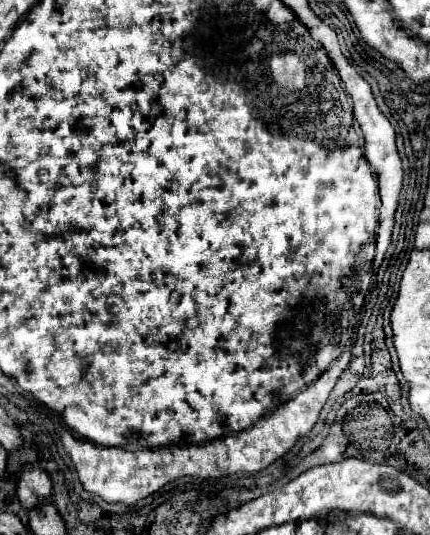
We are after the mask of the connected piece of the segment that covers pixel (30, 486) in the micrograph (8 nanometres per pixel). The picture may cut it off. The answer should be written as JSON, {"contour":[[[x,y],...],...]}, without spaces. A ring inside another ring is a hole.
{"contour":[[[40,466],[24,468],[22,474],[18,476],[16,494],[24,508],[36,506],[36,502],[40,502],[40,498],[50,496],[50,492],[52,492],[52,482]]]}

